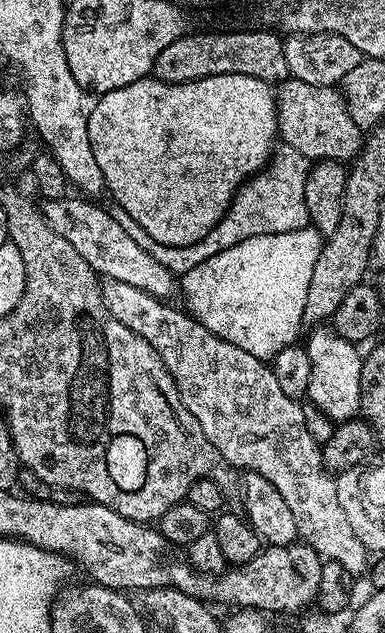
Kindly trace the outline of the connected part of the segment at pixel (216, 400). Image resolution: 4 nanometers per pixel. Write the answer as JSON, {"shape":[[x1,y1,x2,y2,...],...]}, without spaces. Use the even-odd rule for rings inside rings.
{"shape":[[103,279,100,287,102,301,112,318,128,326,160,354,180,390,182,404,192,410,192,418,200,422,200,430,220,454,237,469,260,474,280,490,280,498,288,502,296,517,299,537,312,545,323,560,340,562,351,578,358,578,361,572,363,575,368,568,364,542,352,531,336,494,336,479,326,471,321,447,304,426,303,405,280,390,273,367,205,328,192,315,177,312,173,303,136,290,128,282]]}

